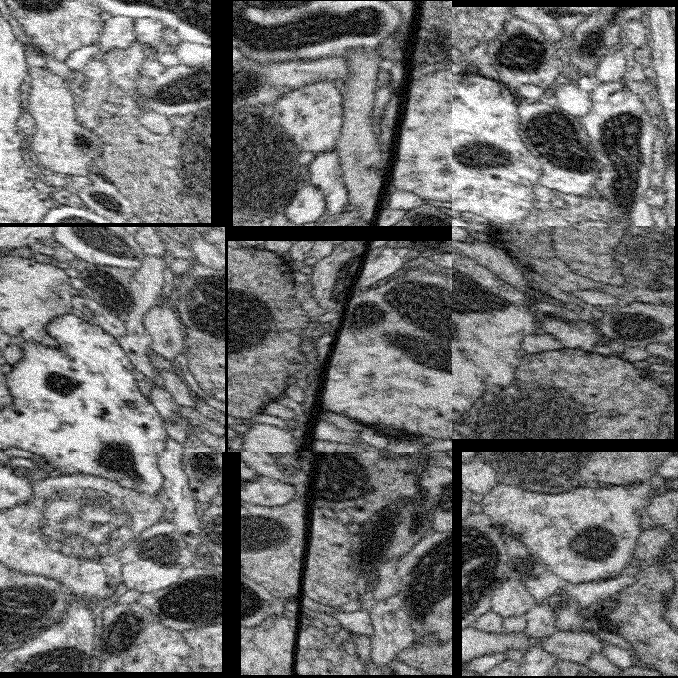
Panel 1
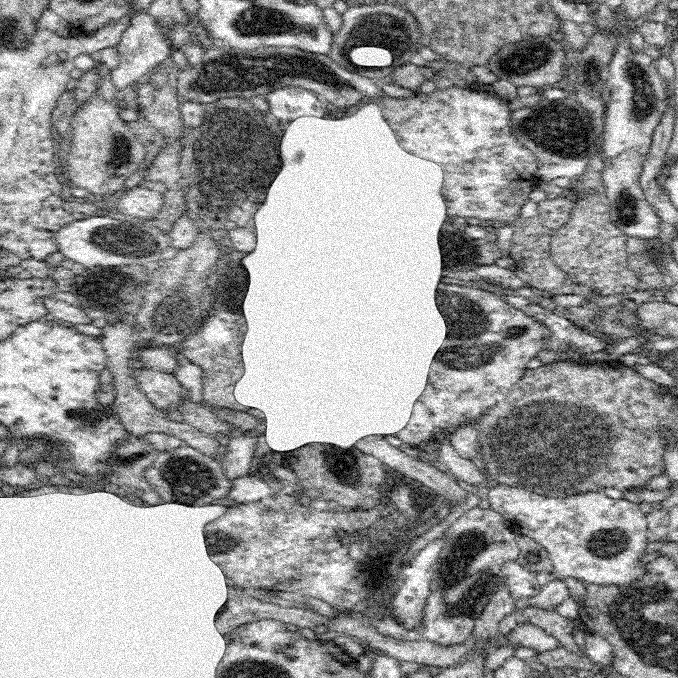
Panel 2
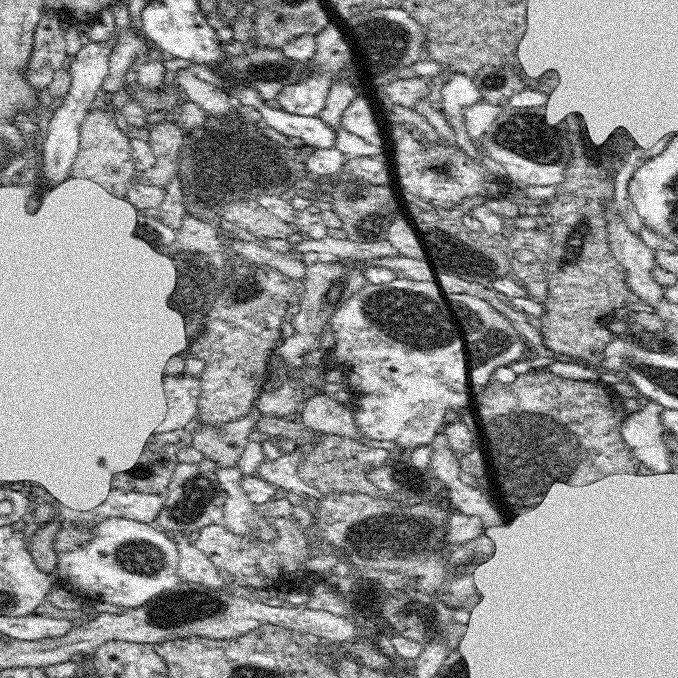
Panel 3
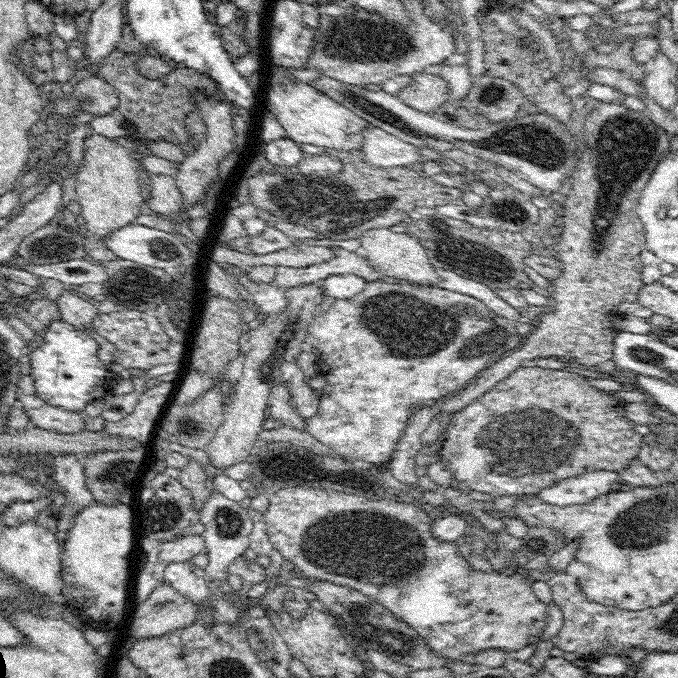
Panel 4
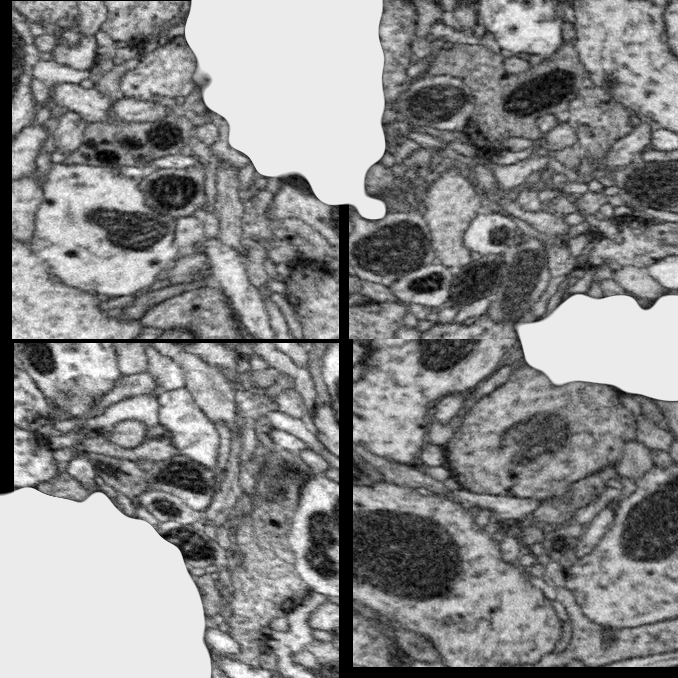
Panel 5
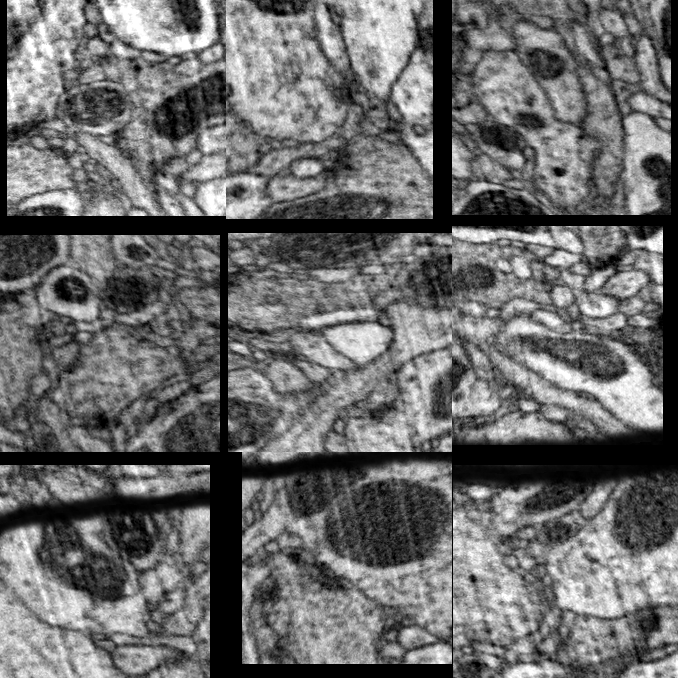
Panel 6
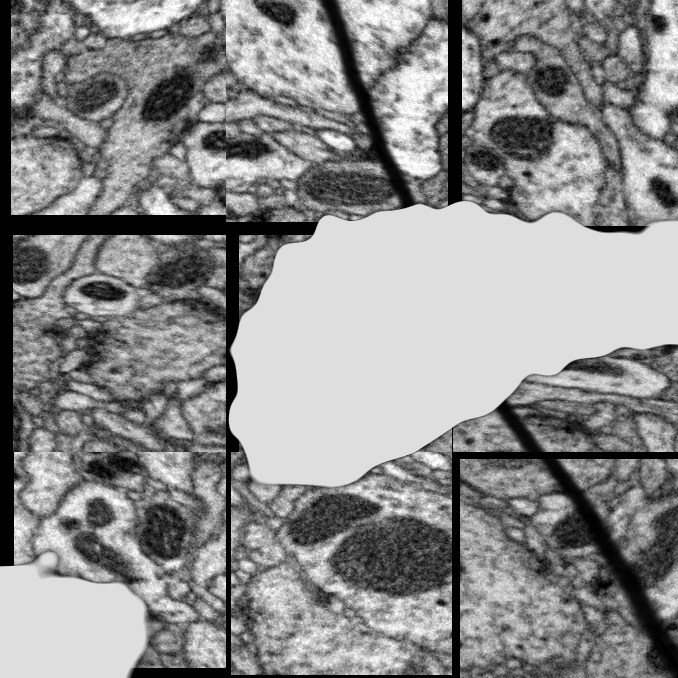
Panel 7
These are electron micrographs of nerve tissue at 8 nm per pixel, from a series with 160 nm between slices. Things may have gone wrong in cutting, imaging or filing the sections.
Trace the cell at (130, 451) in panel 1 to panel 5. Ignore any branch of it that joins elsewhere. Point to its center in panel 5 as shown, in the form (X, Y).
(85, 56)

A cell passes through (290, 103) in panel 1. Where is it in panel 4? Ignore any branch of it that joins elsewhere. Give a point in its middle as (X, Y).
(282, 34)

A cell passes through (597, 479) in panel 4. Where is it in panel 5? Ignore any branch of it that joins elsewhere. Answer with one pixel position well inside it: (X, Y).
(510, 509)

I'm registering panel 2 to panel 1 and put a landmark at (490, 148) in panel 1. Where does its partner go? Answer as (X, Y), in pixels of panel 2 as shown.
(499, 151)

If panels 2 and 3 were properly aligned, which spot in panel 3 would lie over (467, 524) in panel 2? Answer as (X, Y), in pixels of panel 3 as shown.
(476, 517)

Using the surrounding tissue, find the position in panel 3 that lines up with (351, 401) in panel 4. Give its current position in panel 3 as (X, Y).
(379, 393)

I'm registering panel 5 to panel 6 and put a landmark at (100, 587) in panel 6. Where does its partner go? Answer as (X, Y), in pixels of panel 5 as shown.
(127, 252)

